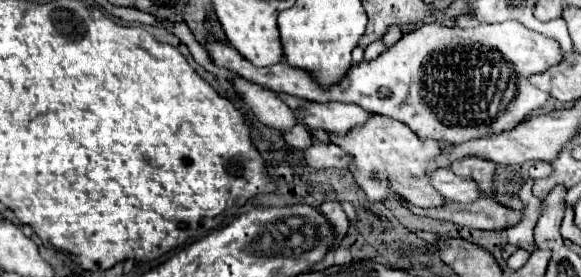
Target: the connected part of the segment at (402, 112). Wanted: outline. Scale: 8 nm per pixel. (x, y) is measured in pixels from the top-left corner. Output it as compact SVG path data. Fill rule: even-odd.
M518 22L478 24L470 28L426 24L404 34L390 50L374 60L352 64L340 82L322 88L302 68L286 62L258 68L234 50L234 46L226 46L214 36L208 36L206 42L216 66L228 68L250 82L304 100L358 104L368 112L406 124L420 140L450 144L466 142L486 132L502 132L528 118L532 110L544 106L550 98L546 92L534 88L528 78L562 60L556 40L528 30Z

